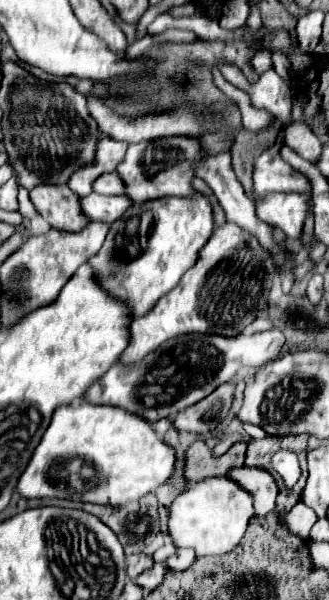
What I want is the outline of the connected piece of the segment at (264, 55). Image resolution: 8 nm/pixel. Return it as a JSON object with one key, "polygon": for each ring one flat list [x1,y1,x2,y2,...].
{"polygon":[[260,49,260,51,256,51,256,53,250,57,248,65,250,65,254,71,274,69,274,65,272,65,272,51,270,51,270,49]]}

